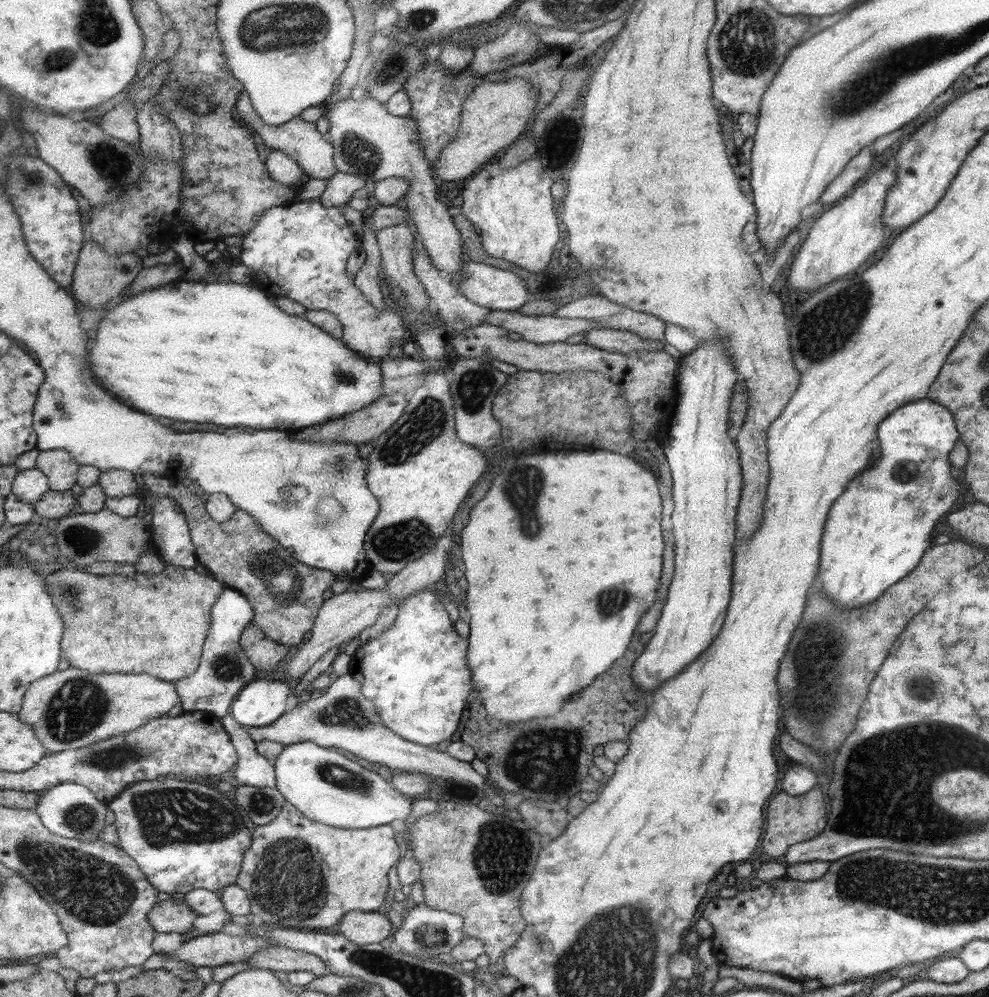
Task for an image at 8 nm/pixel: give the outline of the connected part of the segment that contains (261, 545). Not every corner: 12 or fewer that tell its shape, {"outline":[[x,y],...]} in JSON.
{"outline":[[139,477],[183,508],[199,563],[300,646],[336,574],[296,560],[251,513],[226,522],[180,480]]}

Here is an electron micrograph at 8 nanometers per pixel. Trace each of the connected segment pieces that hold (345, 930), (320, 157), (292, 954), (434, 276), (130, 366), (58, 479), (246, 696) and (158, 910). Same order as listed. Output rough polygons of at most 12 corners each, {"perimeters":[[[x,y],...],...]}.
{"perimeters":[[[350,911],[338,933],[359,945],[392,932],[386,913]],[[240,92],[236,110],[270,151],[309,178],[337,173],[330,140],[300,116],[266,124]],[[270,946],[248,960],[269,971],[328,974],[320,957]],[[419,237],[415,274],[451,330],[482,323],[489,308],[468,300],[432,264]],[[181,279],[108,308],[104,388],[154,418],[298,430],[376,364],[263,289]],[[42,451],[37,467],[51,489],[79,483],[81,464],[68,451]],[[257,677],[235,697],[242,727],[268,726],[285,713],[286,682]],[[184,899],[160,901],[150,921],[158,933],[183,935],[198,915]]]}

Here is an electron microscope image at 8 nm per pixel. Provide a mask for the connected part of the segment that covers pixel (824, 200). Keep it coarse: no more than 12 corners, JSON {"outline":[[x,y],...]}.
{"outline":[[864,148],[820,195],[840,202],[867,176],[874,156]]}

